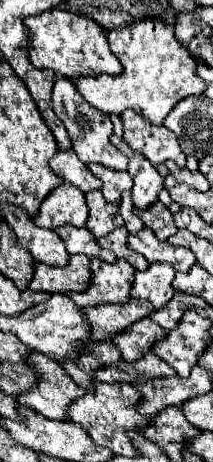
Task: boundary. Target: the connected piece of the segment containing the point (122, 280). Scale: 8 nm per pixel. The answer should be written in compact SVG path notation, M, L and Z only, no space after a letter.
M91 258L91 282L87 290L75 294L67 292L67 296L79 306L97 306L97 304L119 304L129 298L129 288L135 270L129 262L117 260L115 264L107 264L99 258Z

